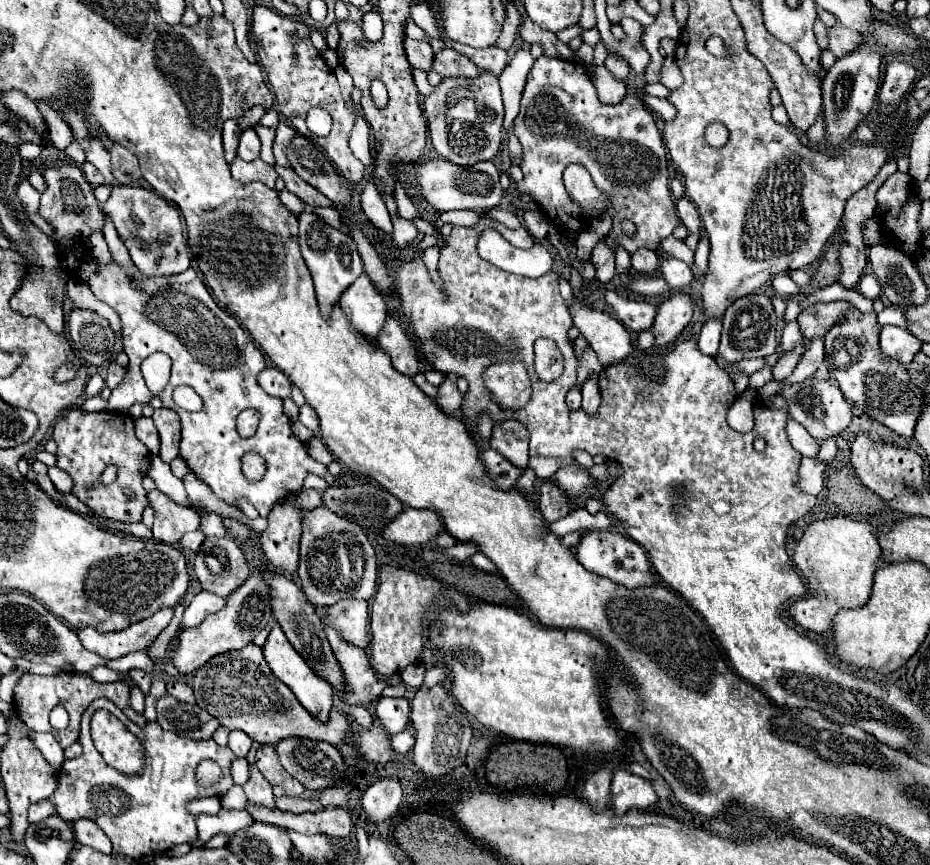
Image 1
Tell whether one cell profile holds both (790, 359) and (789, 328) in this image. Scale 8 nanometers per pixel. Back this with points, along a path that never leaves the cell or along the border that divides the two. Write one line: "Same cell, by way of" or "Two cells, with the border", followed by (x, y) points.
Two cells, with the border (780, 352), (789, 352), (790, 350), (793, 350), (795, 348), (795, 345), (800, 340), (803, 339)

